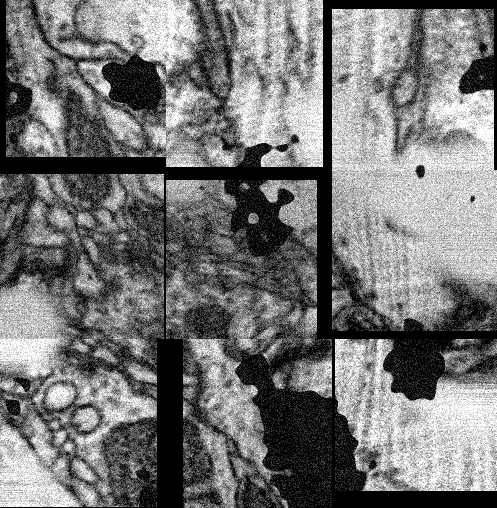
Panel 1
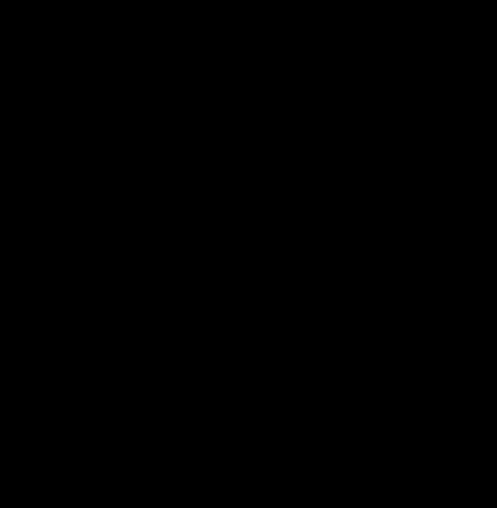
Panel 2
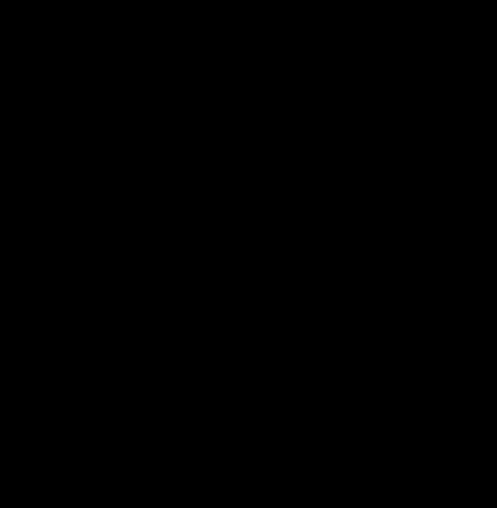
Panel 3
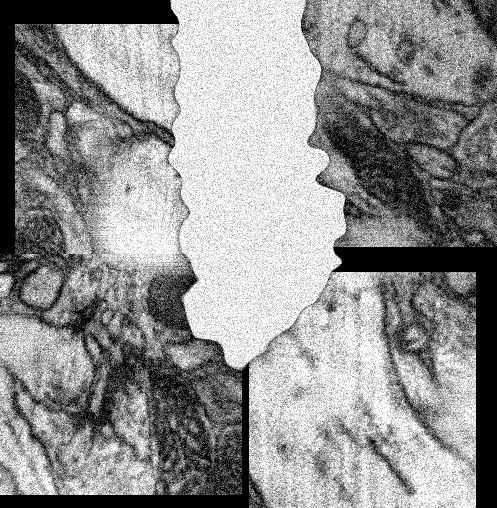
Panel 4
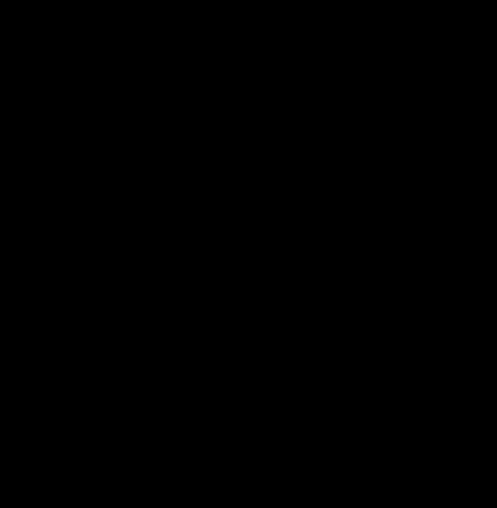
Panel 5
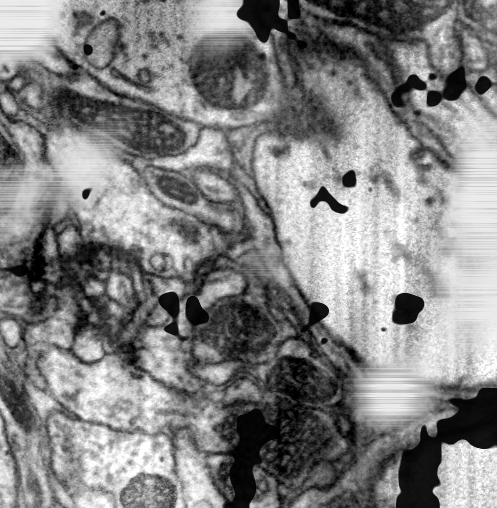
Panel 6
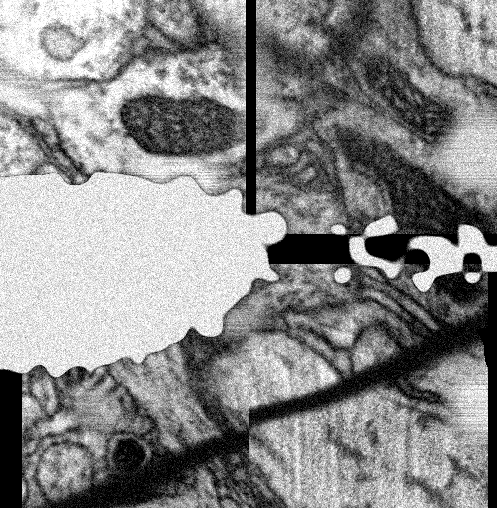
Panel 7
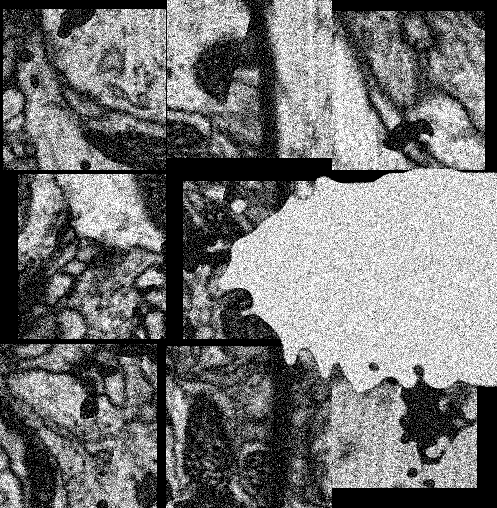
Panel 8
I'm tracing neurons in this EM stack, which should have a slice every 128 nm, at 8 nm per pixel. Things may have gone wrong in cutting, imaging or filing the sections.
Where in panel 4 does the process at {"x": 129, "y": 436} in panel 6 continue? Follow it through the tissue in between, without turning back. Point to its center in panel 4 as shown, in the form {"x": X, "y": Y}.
{"x": 92, "y": 476}

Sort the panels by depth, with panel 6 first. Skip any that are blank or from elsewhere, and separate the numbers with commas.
6, 8, 4, 1, 7

